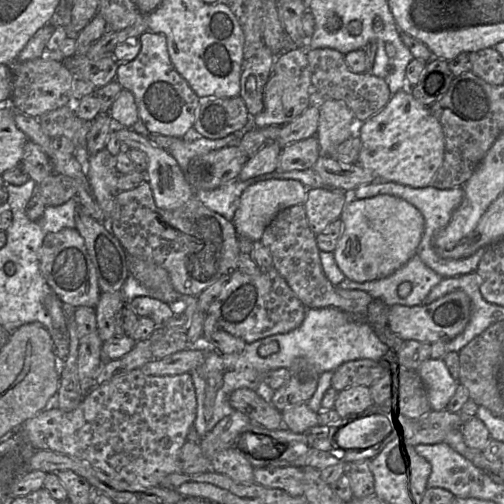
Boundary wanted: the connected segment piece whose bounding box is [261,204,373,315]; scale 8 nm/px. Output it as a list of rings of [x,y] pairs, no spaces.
[[[304,204],[281,210],[266,227],[261,242],[268,249],[274,268],[307,308],[334,307],[346,313],[367,314],[373,298],[365,291],[342,289],[333,285],[322,268],[317,235],[311,230]]]

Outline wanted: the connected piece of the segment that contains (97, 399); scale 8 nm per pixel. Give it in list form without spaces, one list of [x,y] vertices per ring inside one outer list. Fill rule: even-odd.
[[[142,368],[96,385],[77,409],[64,411],[55,407],[41,411],[27,420],[19,431],[29,438],[36,450],[47,449],[85,460],[112,479],[126,482],[132,492],[140,493],[155,487],[177,490],[191,479],[190,475],[182,474],[179,454],[196,419],[197,395],[193,374],[150,376]]]

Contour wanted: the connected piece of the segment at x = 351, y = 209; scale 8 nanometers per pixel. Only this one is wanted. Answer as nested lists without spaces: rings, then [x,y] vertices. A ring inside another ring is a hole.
[[[388,194],[363,199],[353,197],[340,218],[343,231],[334,258],[345,278],[355,282],[382,279],[402,267],[416,255],[425,227],[424,218],[415,206]]]

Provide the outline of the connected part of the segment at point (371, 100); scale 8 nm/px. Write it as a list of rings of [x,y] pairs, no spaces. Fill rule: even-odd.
[[[314,48],[307,52],[313,89],[313,103],[325,100],[342,100],[352,110],[356,119],[364,122],[378,113],[390,100],[392,94],[384,79],[371,73],[355,73],[350,70],[345,55],[332,48]]]

